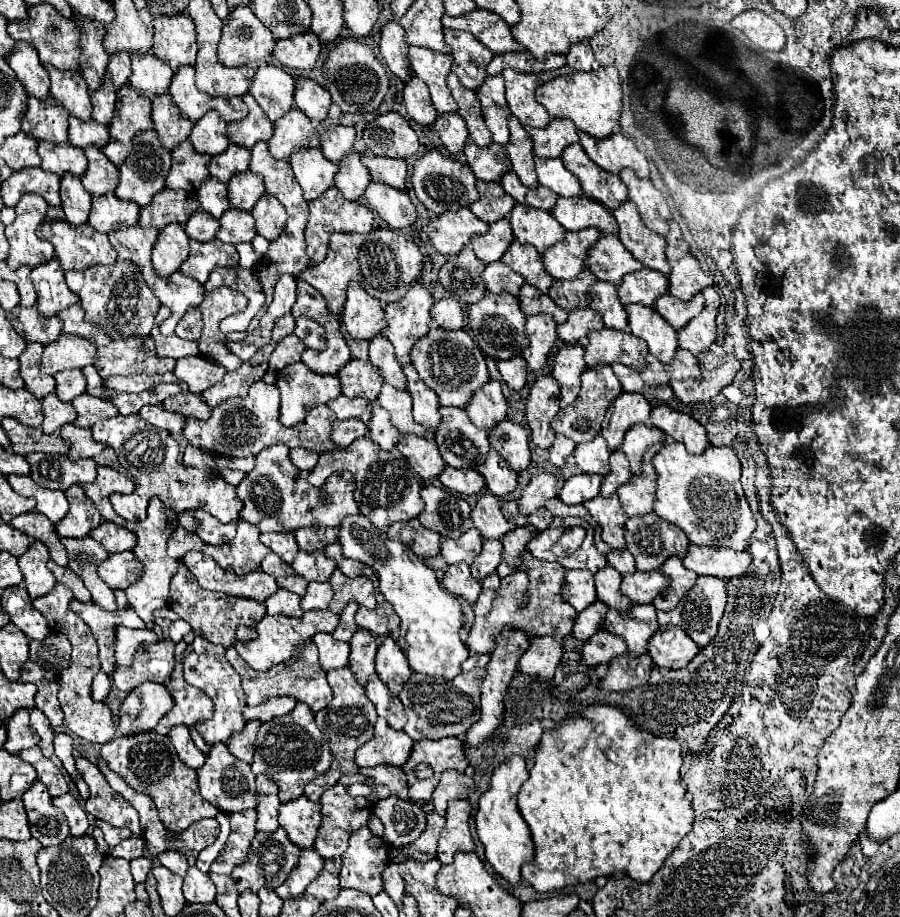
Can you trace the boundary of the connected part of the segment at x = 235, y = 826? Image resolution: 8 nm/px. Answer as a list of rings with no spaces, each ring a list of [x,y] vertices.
[[[255,810],[231,814],[231,834],[227,838],[227,844],[219,852],[217,860],[211,864],[209,874],[231,874],[231,868],[245,860],[247,848],[255,836],[255,820]]]

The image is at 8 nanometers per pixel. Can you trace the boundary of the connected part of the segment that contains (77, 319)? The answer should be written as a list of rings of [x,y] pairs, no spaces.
[[[79,304],[59,312],[59,318],[63,320],[63,332],[65,334],[81,336],[85,340],[91,340],[97,346],[107,346],[111,342],[101,328],[95,328],[95,324],[87,324],[83,320],[83,310],[79,308]]]

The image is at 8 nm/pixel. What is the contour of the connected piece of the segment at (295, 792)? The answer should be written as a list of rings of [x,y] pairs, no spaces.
[[[297,704],[291,714],[261,724],[255,744],[255,760],[251,764],[253,774],[265,774],[279,786],[279,800],[285,804],[303,794],[307,782],[311,782],[331,764],[331,750],[327,736],[315,726],[315,714],[307,704]]]

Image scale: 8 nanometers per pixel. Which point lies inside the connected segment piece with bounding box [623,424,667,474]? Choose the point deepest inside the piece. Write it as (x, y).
(639, 438)

